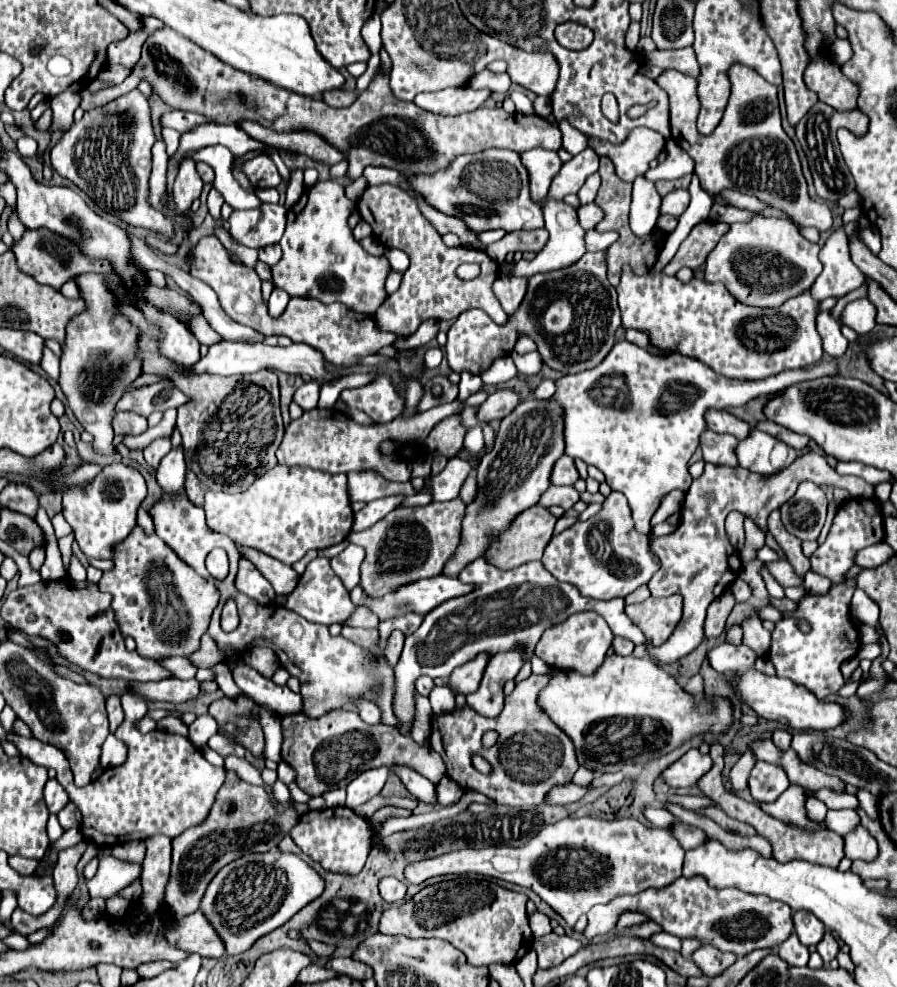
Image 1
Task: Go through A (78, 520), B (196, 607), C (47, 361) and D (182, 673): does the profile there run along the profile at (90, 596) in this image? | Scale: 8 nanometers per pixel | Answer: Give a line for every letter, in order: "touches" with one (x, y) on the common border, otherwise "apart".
A: apart
B: touches (111, 608)
C: apart
D: touches (167, 668)

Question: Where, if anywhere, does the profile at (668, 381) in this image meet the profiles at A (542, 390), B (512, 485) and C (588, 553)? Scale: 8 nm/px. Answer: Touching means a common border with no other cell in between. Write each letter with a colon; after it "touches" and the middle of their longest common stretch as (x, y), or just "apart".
A: touches (556, 389)
B: touches (563, 422)
C: touches (631, 512)

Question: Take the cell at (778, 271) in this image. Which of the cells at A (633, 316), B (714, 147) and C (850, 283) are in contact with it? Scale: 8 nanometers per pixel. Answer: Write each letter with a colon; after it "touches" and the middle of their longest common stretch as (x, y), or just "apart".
A: touches (751, 305)
B: touches (793, 222)
C: touches (821, 268)

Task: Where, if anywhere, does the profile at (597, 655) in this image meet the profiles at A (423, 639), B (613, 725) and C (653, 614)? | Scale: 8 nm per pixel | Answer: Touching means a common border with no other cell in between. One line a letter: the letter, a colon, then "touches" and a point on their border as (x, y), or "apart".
A: touches (569, 617)
B: touches (578, 670)
C: apart

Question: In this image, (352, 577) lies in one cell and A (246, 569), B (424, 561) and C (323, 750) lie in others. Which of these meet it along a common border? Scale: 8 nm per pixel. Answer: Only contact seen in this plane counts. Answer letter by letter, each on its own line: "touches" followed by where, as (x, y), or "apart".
A: apart
B: touches (362, 560)
C: apart

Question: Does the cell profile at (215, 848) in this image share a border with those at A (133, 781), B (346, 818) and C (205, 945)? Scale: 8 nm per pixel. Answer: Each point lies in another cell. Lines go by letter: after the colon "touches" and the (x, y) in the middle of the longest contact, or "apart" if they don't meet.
A: touches (209, 811)
B: touches (295, 825)
C: touches (186, 916)

